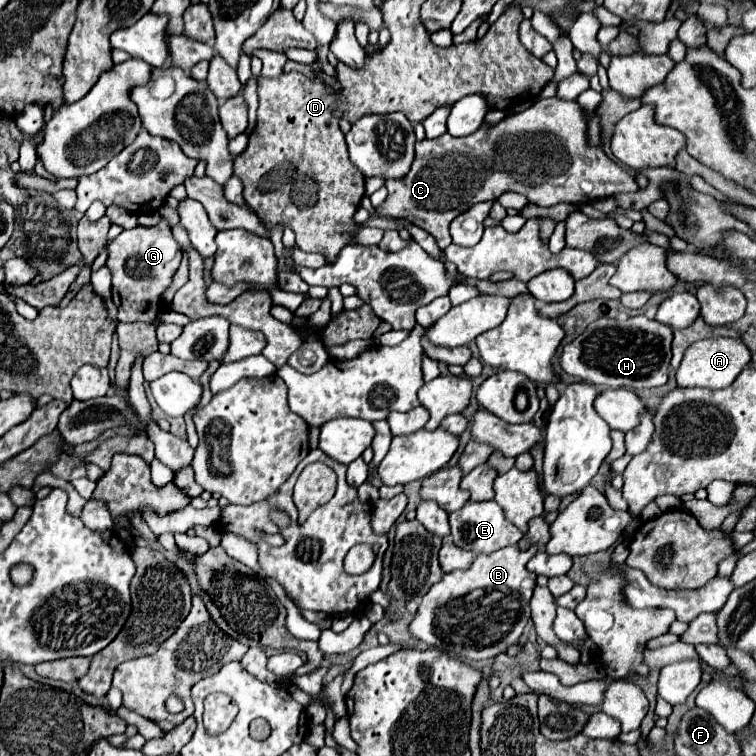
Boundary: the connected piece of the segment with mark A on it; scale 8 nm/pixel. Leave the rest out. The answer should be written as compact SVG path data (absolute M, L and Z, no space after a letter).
M708 337L700 339L684 353L682 365L676 371L676 381L680 387L710 387L710 389L724 389L734 383L740 371L750 363L750 349L744 345L742 339L732 337Z

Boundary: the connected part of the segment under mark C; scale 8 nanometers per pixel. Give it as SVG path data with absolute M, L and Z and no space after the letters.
M558 97L540 99L522 113L514 113L498 121L496 125L482 123L478 131L466 137L452 137L444 133L438 139L424 139L414 145L414 163L402 179L388 179L386 201L376 207L378 217L406 219L416 227L428 231L440 249L446 249L452 239L448 227L454 217L470 209L480 201L496 201L502 193L514 191L530 199L540 207L552 207L558 203L590 203L600 197L612 197L616 193L638 191L634 177L622 165L616 165L602 147L590 147L586 135L586 117L576 101L564 101Z

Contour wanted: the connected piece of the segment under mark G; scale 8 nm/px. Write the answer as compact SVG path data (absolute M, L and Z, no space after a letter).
M162 219L156 227L136 227L122 231L108 245L108 251L110 255L106 267L112 271L112 301L118 307L118 321L158 323L162 311L162 295L170 287L182 259L180 247L170 233L170 225Z

